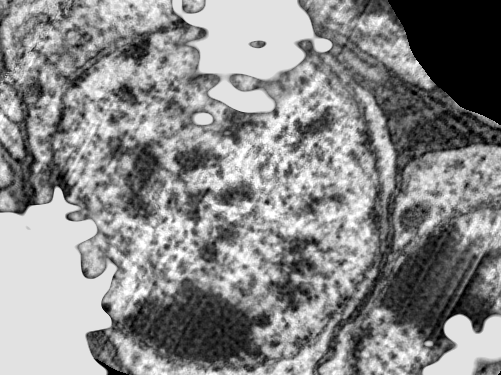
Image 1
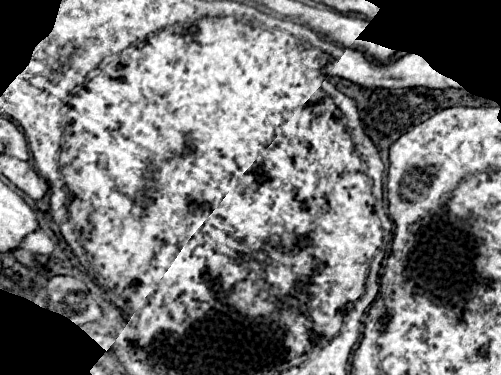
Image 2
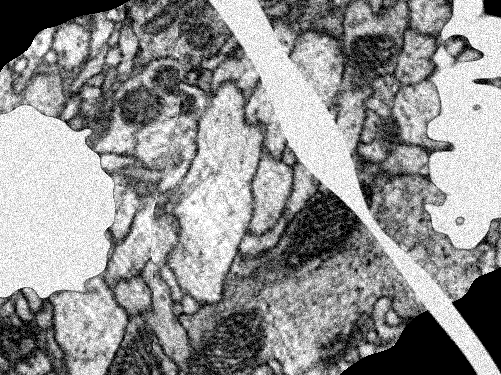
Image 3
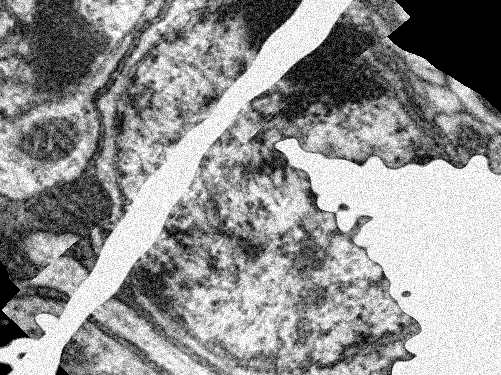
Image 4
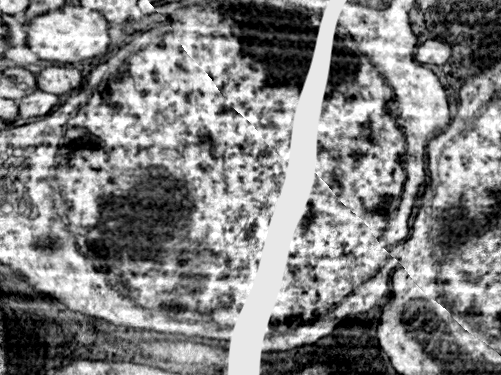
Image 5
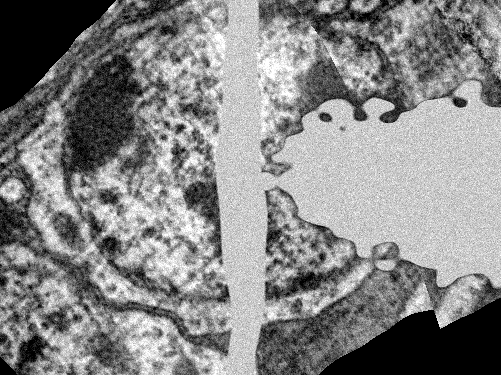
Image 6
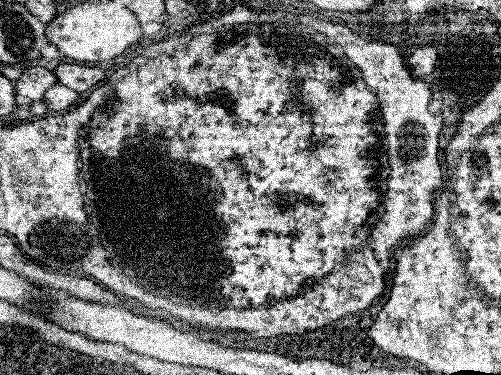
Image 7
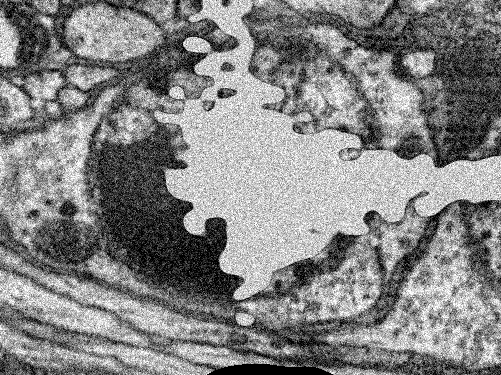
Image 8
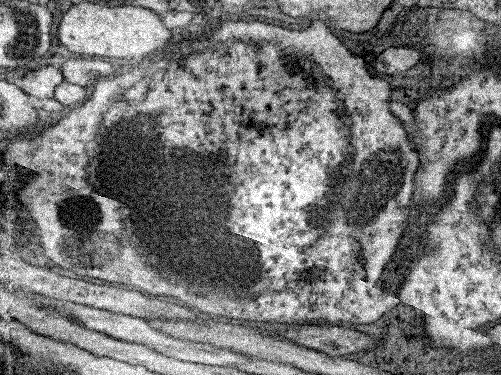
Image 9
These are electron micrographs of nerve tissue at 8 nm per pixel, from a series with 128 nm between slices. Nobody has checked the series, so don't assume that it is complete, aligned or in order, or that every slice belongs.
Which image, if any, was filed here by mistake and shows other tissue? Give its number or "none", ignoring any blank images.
3

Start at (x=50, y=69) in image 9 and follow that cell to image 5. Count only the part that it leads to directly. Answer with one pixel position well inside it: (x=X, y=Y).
(x=14, y=84)

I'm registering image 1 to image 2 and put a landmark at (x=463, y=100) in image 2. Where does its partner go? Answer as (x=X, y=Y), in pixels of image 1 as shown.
(x=490, y=137)

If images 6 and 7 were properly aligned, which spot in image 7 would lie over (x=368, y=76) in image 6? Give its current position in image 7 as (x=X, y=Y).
(x=95, y=156)

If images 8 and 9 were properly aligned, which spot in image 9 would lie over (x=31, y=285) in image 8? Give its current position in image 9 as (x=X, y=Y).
(x=45, y=291)

